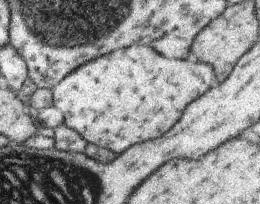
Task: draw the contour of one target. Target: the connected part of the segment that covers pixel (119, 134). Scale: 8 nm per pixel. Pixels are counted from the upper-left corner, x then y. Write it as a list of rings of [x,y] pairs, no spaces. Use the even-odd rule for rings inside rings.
[[[131,46],[95,58],[63,77],[51,89],[52,105],[63,114],[63,125],[77,132],[87,143],[96,144],[118,155],[134,144],[167,132],[179,120],[185,106],[214,84],[214,70],[211,65],[189,60],[169,60],[147,46]]]

